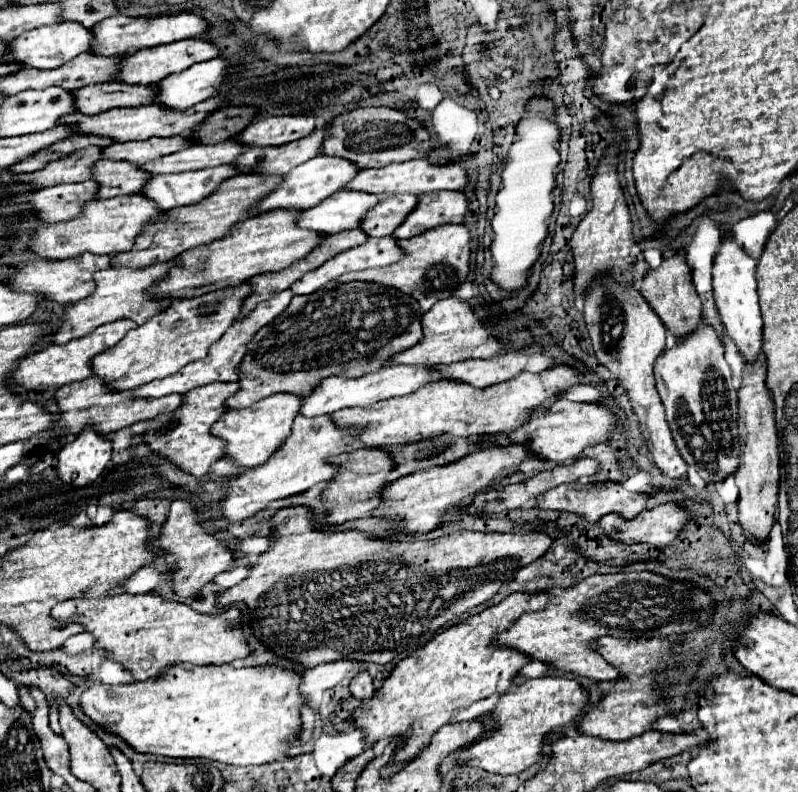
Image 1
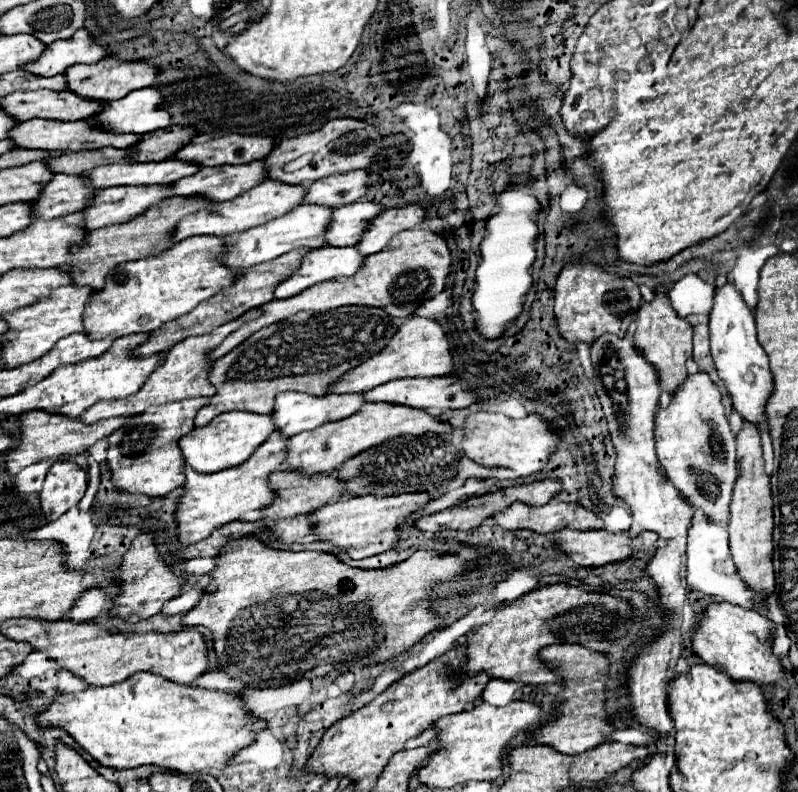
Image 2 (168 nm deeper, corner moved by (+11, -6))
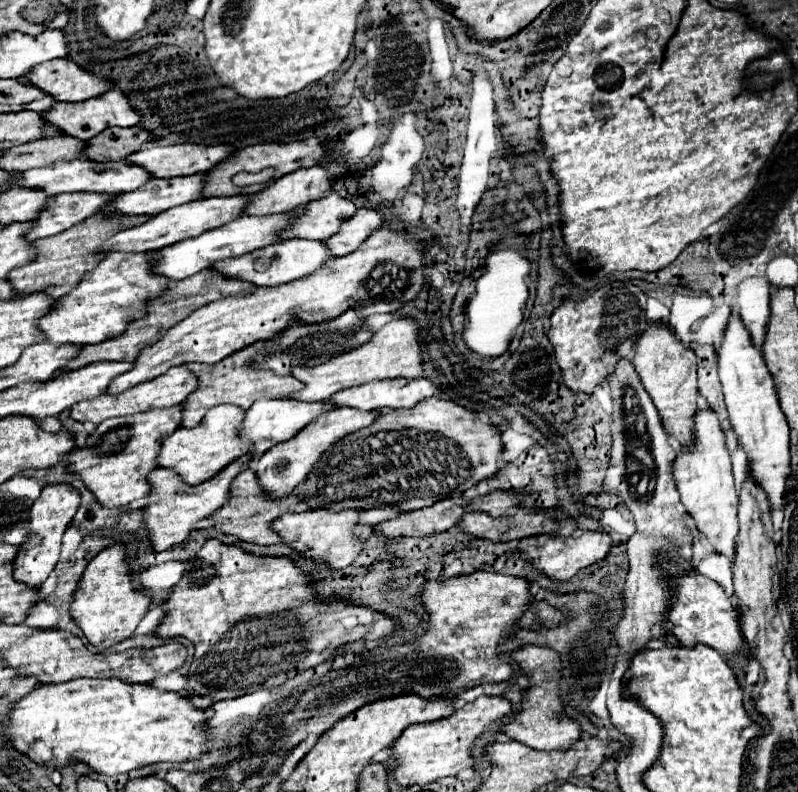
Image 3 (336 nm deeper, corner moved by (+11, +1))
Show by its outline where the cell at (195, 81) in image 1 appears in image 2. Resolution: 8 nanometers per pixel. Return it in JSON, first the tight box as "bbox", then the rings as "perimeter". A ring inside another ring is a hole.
{"bbox":[91,86,171,134],"perimeter":[[[155,86],[129,92],[129,96],[105,104],[105,108],[91,118],[95,126],[115,132],[147,134],[171,124],[169,110],[163,106],[161,90]]]}

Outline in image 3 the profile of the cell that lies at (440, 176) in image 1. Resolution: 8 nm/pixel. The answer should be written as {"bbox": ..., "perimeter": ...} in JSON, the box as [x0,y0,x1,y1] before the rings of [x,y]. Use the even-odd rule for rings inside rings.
{"bbox":[245,167,337,215],"perimeter":[[[307,167],[287,173],[261,193],[253,195],[253,205],[245,209],[245,215],[273,215],[287,213],[307,205],[333,191],[337,179],[329,179],[323,167]]]}

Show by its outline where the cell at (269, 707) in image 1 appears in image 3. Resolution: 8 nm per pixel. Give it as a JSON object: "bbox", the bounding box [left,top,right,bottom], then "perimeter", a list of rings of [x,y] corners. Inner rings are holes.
{"bbox":[3,679,209,775],"perimeter":[[[73,679],[31,691],[15,703],[9,721],[3,729],[5,741],[37,765],[61,769],[69,763],[85,763],[101,775],[121,775],[161,761],[193,761],[199,759],[209,745],[203,709],[195,709],[191,699],[159,691],[151,685],[129,685],[119,679]]]}

